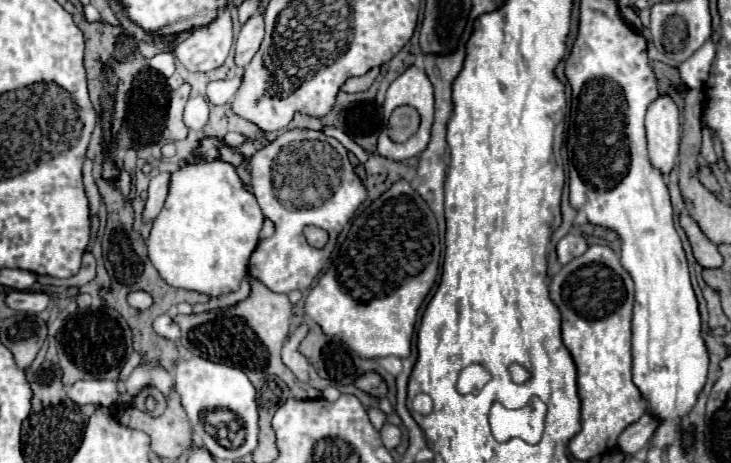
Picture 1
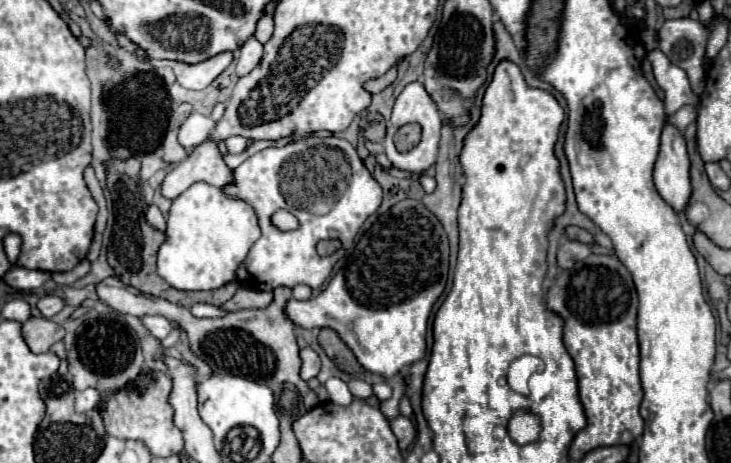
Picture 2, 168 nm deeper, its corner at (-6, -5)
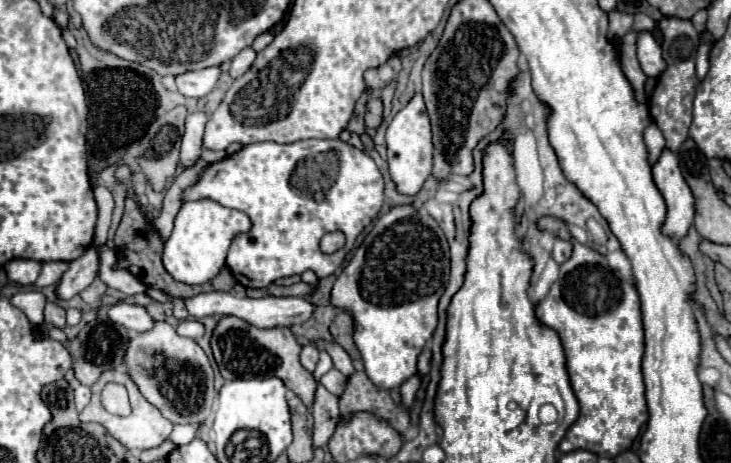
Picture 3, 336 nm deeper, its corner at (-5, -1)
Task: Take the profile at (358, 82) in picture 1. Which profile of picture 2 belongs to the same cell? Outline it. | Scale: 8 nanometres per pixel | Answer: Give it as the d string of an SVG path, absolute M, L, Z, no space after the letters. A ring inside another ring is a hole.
M392 67L388 73L384 73L382 77L376 77L376 79L370 79L370 81L366 81L364 83L364 89L366 91L370 91L372 95L376 95L376 93L380 93L380 91L384 91L392 81L396 79L396 67Z

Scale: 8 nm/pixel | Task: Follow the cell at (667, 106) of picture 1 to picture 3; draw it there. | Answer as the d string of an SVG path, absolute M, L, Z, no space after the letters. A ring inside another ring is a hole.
M663 149L661 157L653 165L653 181L667 203L667 219L663 223L663 233L681 239L693 223L693 193L683 179L679 169L677 153Z

